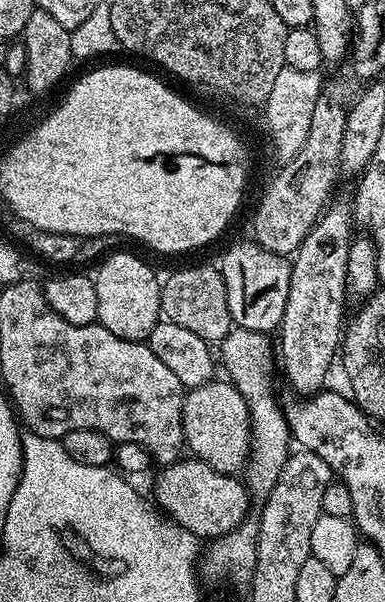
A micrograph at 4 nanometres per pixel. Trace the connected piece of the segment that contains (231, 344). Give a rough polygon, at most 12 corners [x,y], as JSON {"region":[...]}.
{"region":[[233,328],[218,346],[248,401],[246,485],[264,500],[290,455],[268,334]]}

